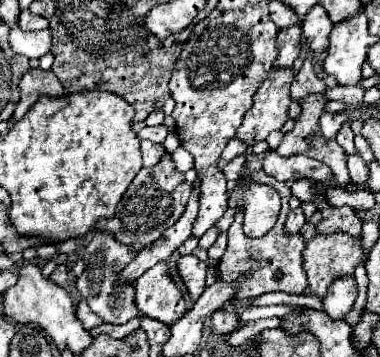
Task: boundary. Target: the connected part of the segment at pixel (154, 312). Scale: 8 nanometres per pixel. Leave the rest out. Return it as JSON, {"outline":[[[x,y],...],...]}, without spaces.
{"outline":[[[157,263],[135,281],[135,303],[139,311],[165,325],[173,325],[185,315],[185,297],[169,275],[167,263]]]}

